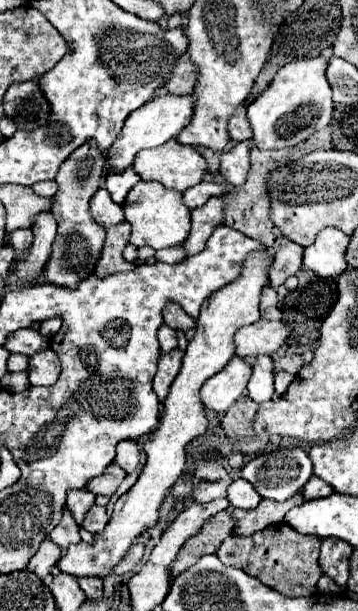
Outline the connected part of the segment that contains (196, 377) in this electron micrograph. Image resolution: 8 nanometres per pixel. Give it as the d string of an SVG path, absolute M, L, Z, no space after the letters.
M269 251L251 253L251 257L245 261L245 271L241 273L241 277L205 299L205 305L201 307L195 325L195 337L189 341L185 349L183 365L169 389L169 397L163 401L163 415L159 419L159 425L151 431L149 439L143 443L143 451L147 453L147 463L143 465L137 483L117 499L107 527L93 535L93 543L81 541L65 549L61 561L57 561L59 571L75 577L85 577L85 575L105 577L121 561L127 549L135 543L137 535L141 535L147 527L157 523L159 519L157 511L167 489L171 489L171 485L183 473L185 445L195 437L203 435L209 425L205 419L203 403L199 399L199 389L209 377L219 373L233 359L235 331L241 329L243 325L259 321L259 293L267 285L267 269L271 261L273 257L269 255Z

